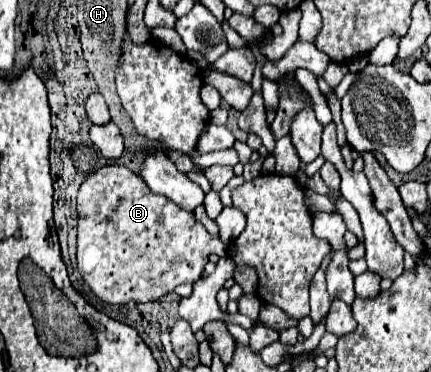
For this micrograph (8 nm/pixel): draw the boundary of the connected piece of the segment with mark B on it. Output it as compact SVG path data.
M112 164L90 174L78 192L78 272L92 292L108 304L126 302L152 302L172 292L180 284L194 284L208 262L210 254L227 256L227 246L219 236L212 236L194 218L192 212L184 212L172 204L166 196L154 194L144 180L124 166Z

